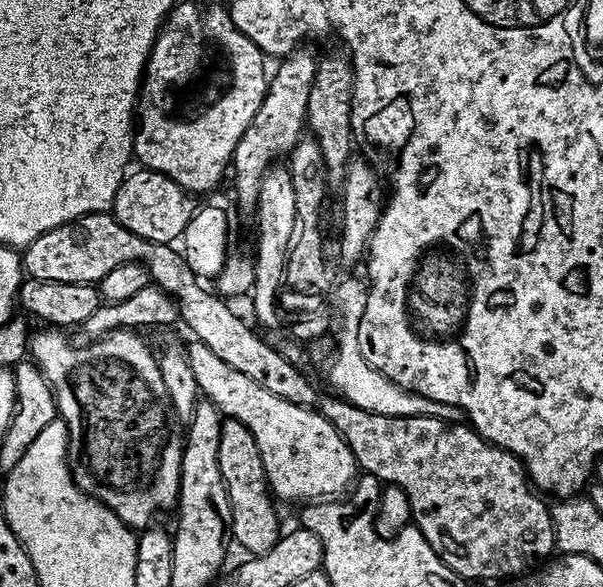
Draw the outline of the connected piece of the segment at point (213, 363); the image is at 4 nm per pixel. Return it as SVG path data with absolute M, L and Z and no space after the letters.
M197 341L191 344L188 354L199 392L217 405L225 418L248 425L248 431L260 445L271 492L279 500L302 505L307 501L330 501L351 490L360 468L344 437L336 433L334 426L317 409L292 405L292 401L268 393L268 389L256 385L252 377L244 377L244 373L232 369L232 365L220 361L208 345Z

